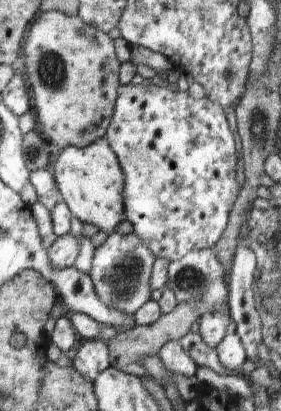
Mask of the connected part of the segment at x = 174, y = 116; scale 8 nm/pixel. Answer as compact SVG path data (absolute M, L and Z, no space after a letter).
M145 81L140 85L128 83L121 88L114 104L114 111L111 122L106 130L104 139L109 143L111 150L118 158L120 167L124 174L124 209L126 220L129 220L134 228L134 233L139 236L143 244L154 254L155 258L166 258L176 261L183 258L189 251L211 249L221 238L229 220L229 213L238 195L239 184L237 184L237 148L235 148L235 138L229 129L224 108L207 97L195 99L187 92L178 91L174 86L169 88L153 85L150 81Z

